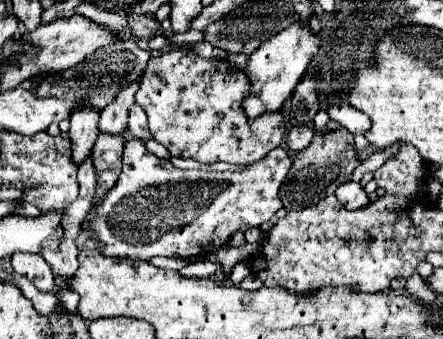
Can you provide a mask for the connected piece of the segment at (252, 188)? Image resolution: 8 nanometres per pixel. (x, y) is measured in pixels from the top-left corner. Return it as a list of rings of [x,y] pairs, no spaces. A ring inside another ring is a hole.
[[[138,138],[126,140],[122,154],[122,174],[112,190],[102,196],[102,202],[92,206],[86,216],[84,228],[80,232],[78,248],[84,248],[88,238],[94,238],[100,246],[100,252],[110,258],[132,258],[132,260],[148,260],[152,256],[170,256],[170,258],[198,258],[220,250],[226,246],[234,232],[246,232],[250,228],[262,226],[272,220],[276,212],[282,208],[280,186],[292,168],[292,156],[286,148],[278,146],[260,162],[248,164],[244,170],[232,172],[208,172],[208,170],[180,170],[174,168],[168,160],[156,158],[144,148],[144,142]]]

